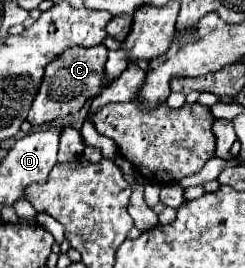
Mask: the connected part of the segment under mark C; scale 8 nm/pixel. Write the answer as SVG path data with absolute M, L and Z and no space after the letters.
M93 46L89 50L65 50L61 58L51 62L45 68L45 80L41 82L41 90L29 110L27 122L31 126L43 126L47 122L65 118L67 114L75 114L83 108L83 104L101 94L101 80L103 80L103 66L107 60L107 48Z

